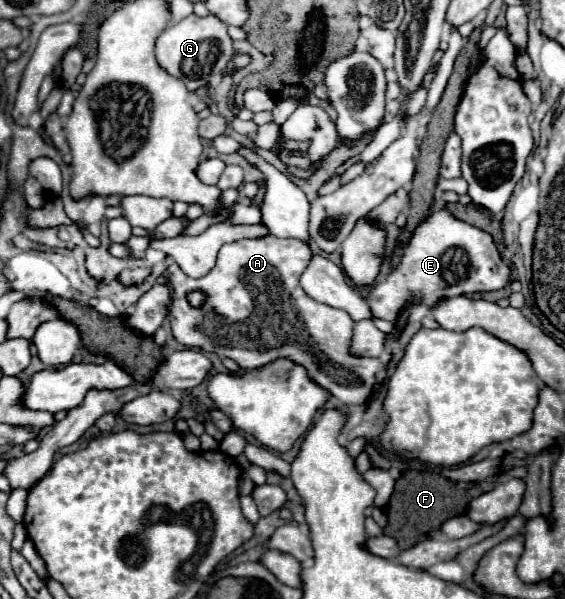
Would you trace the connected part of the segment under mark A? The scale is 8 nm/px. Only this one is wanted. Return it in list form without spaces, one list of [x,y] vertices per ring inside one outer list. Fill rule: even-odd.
[[[264,236],[256,240],[236,240],[224,244],[218,252],[216,266],[202,278],[194,280],[182,272],[176,262],[168,266],[168,278],[172,288],[170,302],[170,326],[174,338],[186,348],[198,348],[206,352],[214,352],[226,358],[232,358],[240,368],[260,368],[260,364],[268,364],[268,360],[276,360],[280,356],[292,356],[292,360],[300,360],[312,372],[312,378],[322,388],[328,388],[332,396],[342,400],[348,406],[364,404],[372,392],[374,382],[382,378],[384,366],[378,358],[356,358],[348,352],[348,340],[352,338],[354,320],[348,312],[320,304],[312,300],[298,284],[300,274],[310,264],[312,252],[300,240],[286,240],[276,236]],[[188,292],[202,292],[206,298],[202,306],[194,308],[188,304]]]

